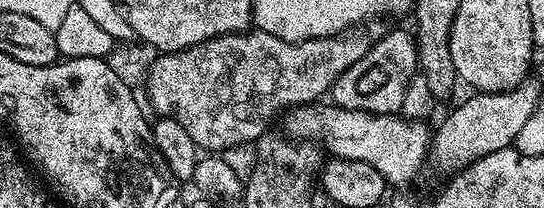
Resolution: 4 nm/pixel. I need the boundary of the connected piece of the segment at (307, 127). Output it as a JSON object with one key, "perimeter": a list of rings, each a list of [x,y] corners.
{"perimeter":[[[305,103],[303,107],[293,108],[291,115],[294,116],[287,121],[285,128],[289,138],[321,141],[325,150],[336,159],[365,161],[386,178],[387,184],[394,186],[395,183],[398,189],[405,188],[402,186],[412,182],[421,173],[422,166],[427,166],[432,131],[429,126],[425,127],[425,122],[405,119],[398,113],[377,115],[333,105],[322,106]]]}

